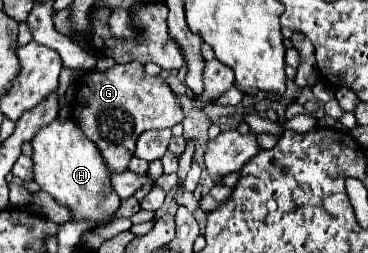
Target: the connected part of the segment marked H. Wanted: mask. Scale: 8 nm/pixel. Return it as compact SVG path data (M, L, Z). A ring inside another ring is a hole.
M55 119L49 125L41 127L33 141L33 165L35 165L35 183L53 195L61 205L69 207L75 221L91 219L97 223L107 223L113 219L121 199L113 193L109 185L109 169L101 161L95 145L81 133L81 129L71 119Z

